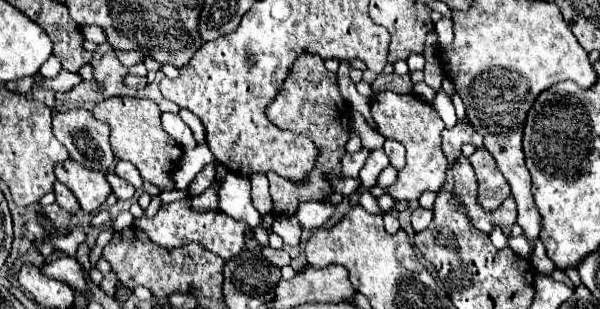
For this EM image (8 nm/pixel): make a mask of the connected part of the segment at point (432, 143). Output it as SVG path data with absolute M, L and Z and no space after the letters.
M392 91L376 93L370 101L370 107L380 133L398 139L406 147L406 165L398 171L396 181L388 187L388 195L394 201L416 201L426 189L438 193L442 181L445 181L448 162L440 149L440 133L444 129L444 121L436 109L414 95L398 95Z

